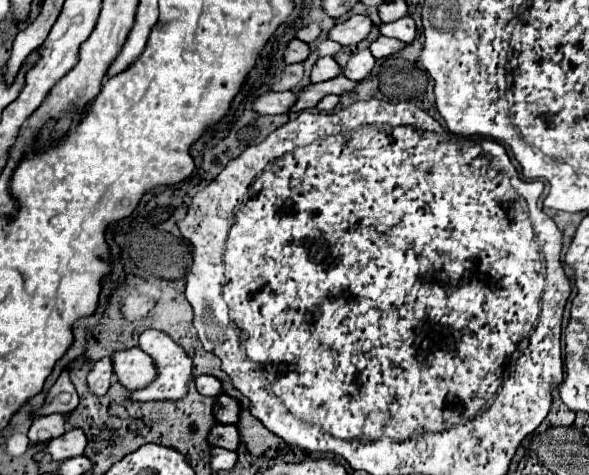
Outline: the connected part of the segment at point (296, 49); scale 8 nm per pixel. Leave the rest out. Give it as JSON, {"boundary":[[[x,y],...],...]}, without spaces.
{"boundary":[[[291,40],[287,44],[283,60],[285,60],[285,64],[293,64],[293,62],[303,62],[307,56],[309,56],[309,46],[301,40]]]}

